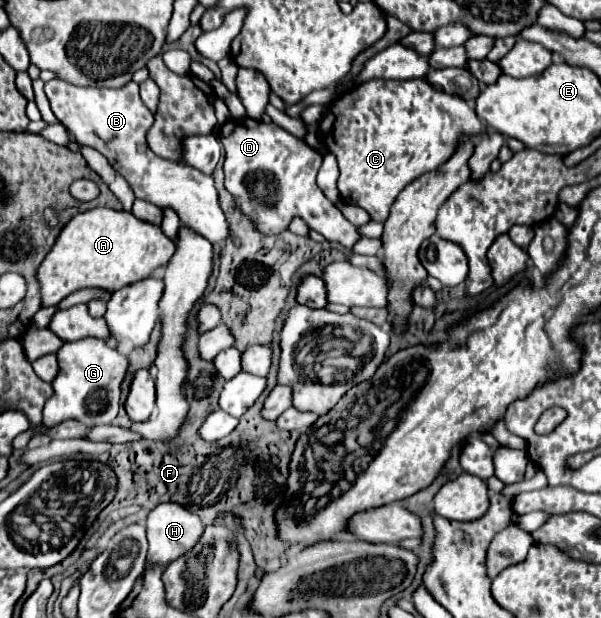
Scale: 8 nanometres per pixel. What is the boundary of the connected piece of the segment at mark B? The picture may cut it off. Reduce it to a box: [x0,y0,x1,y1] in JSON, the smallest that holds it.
[45,79,229,243]

